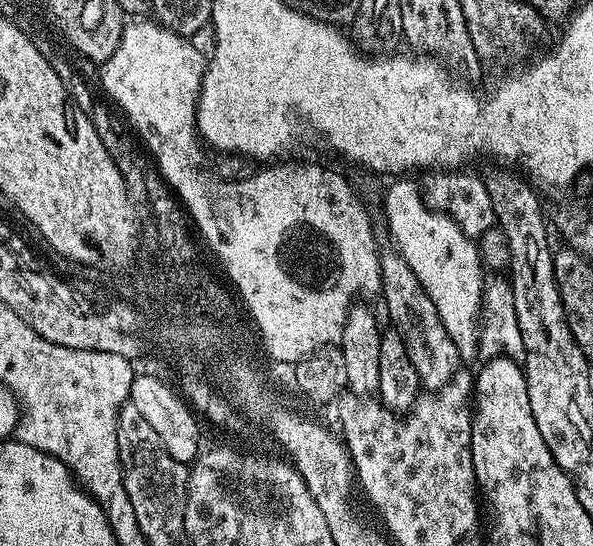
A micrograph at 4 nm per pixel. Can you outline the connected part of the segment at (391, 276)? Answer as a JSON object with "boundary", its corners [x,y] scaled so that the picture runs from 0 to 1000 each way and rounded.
{"boundary":[[[648,463],[641,469],[641,533],[644,542],[648,540],[649,559],[654,560],[654,577],[661,582],[659,597],[678,617],[685,647],[710,703],[723,718],[734,720],[762,700],[762,689],[777,678],[779,659],[745,595],[745,584],[739,581],[735,560],[712,529],[691,485],[681,476],[680,467],[659,465]]]}

